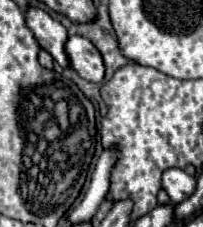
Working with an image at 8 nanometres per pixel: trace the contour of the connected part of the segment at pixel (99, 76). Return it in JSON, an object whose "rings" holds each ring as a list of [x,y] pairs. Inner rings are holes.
{"rings":[[[70,35],[66,45],[66,55],[70,61],[70,67],[86,81],[100,83],[104,79],[104,63],[102,55],[98,55],[98,49],[80,35]]]}

